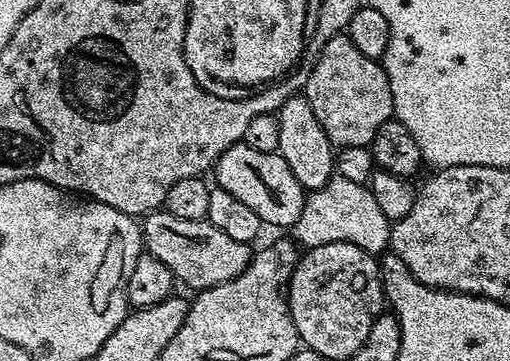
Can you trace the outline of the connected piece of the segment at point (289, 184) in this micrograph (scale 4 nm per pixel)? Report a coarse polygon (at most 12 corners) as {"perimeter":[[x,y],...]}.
{"perimeter":[[242,142],[217,158],[219,188],[291,229],[306,189],[279,152]]}

